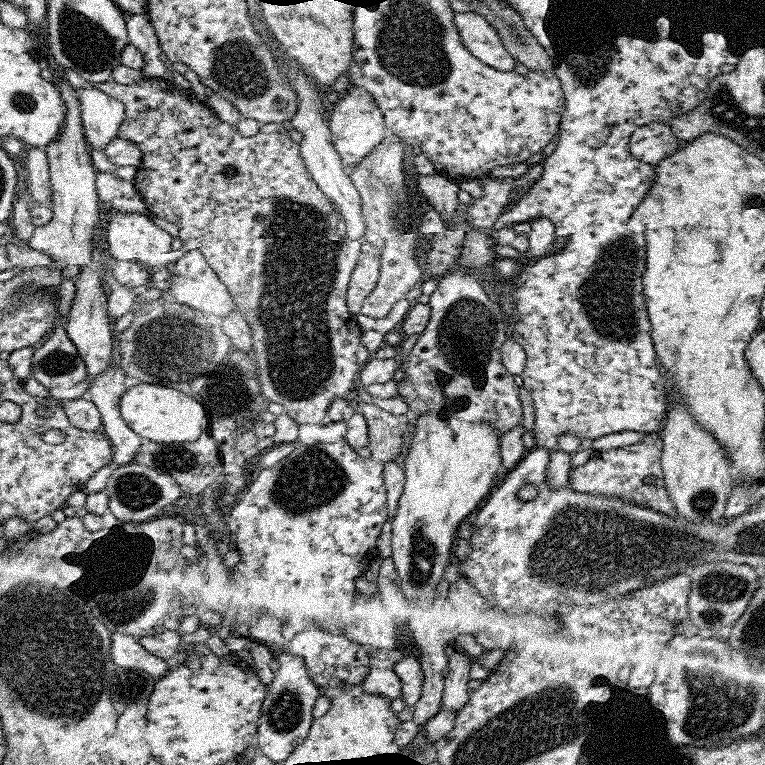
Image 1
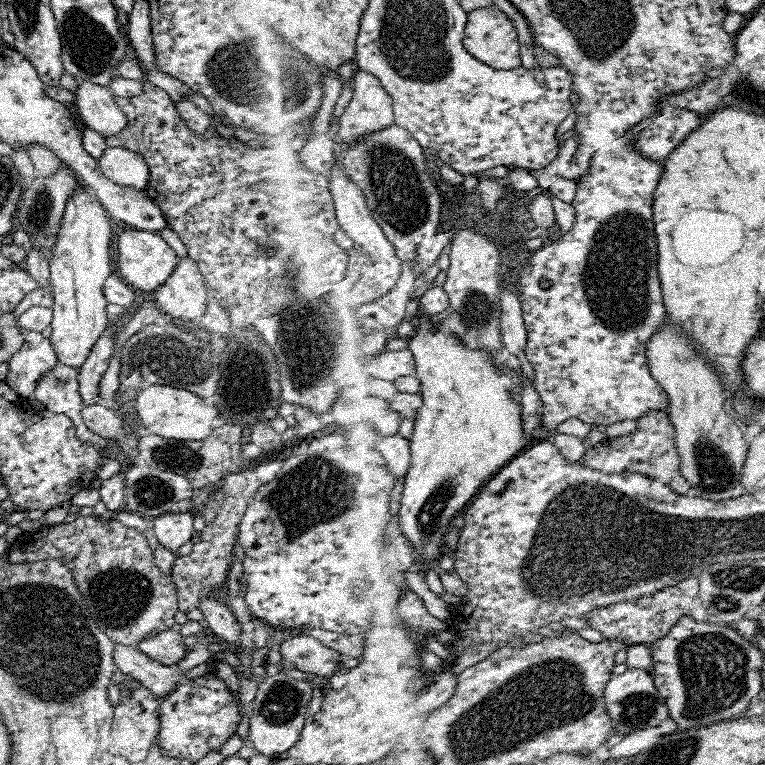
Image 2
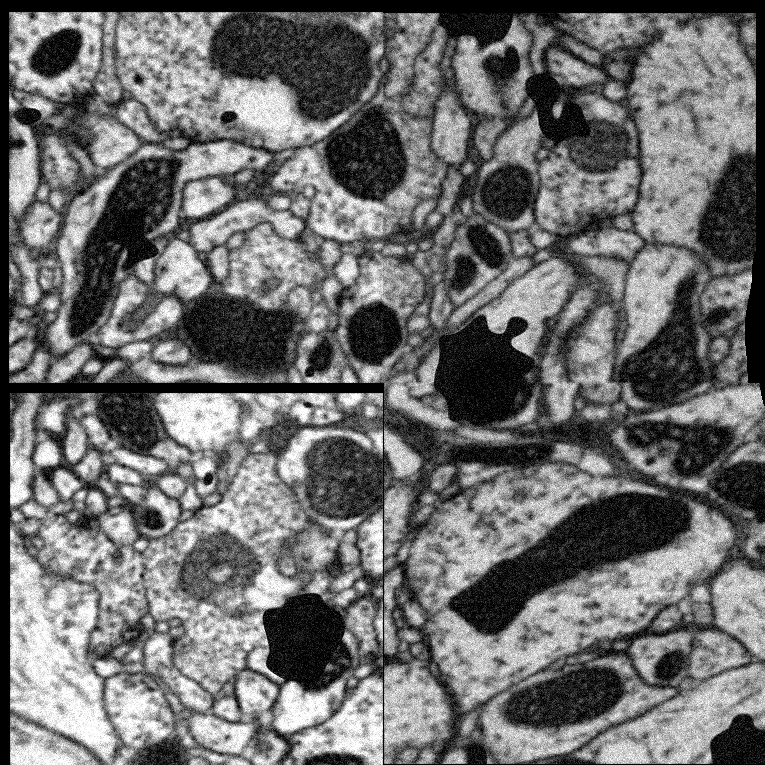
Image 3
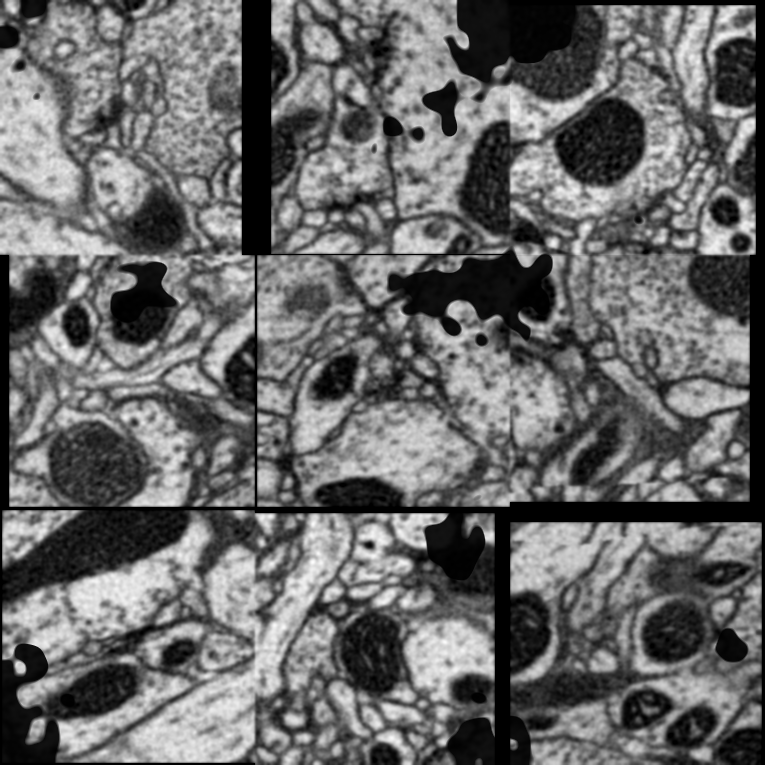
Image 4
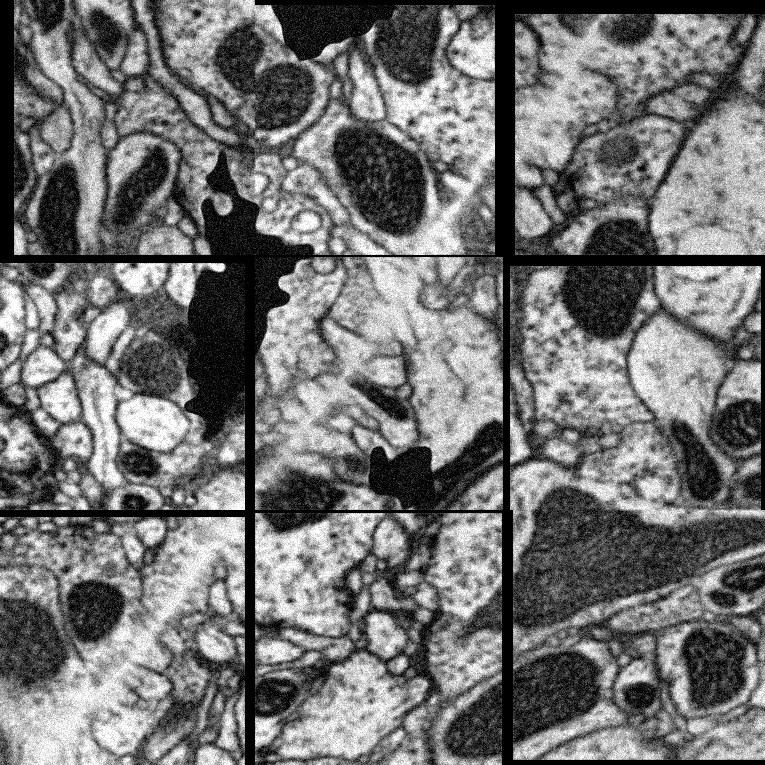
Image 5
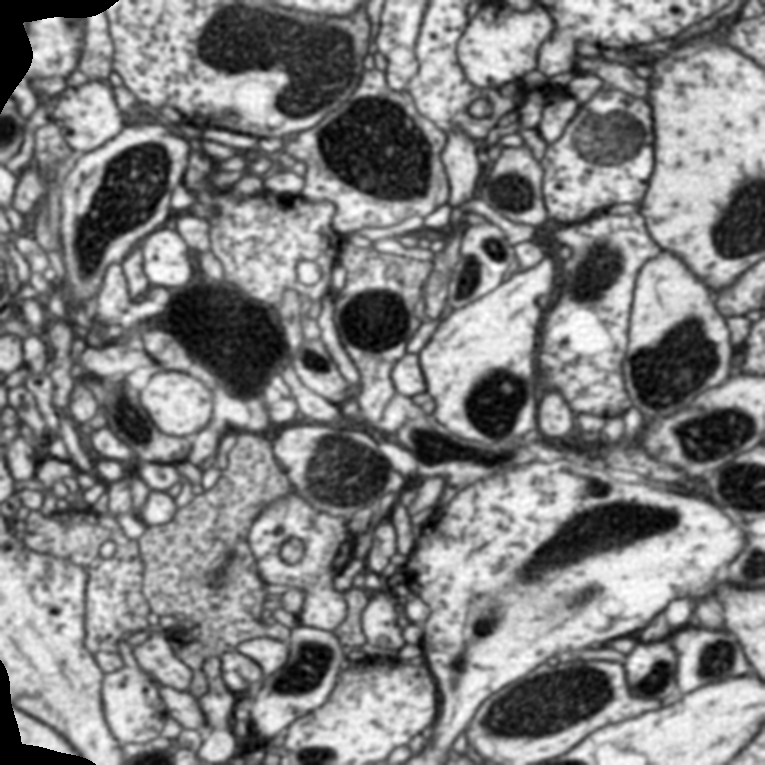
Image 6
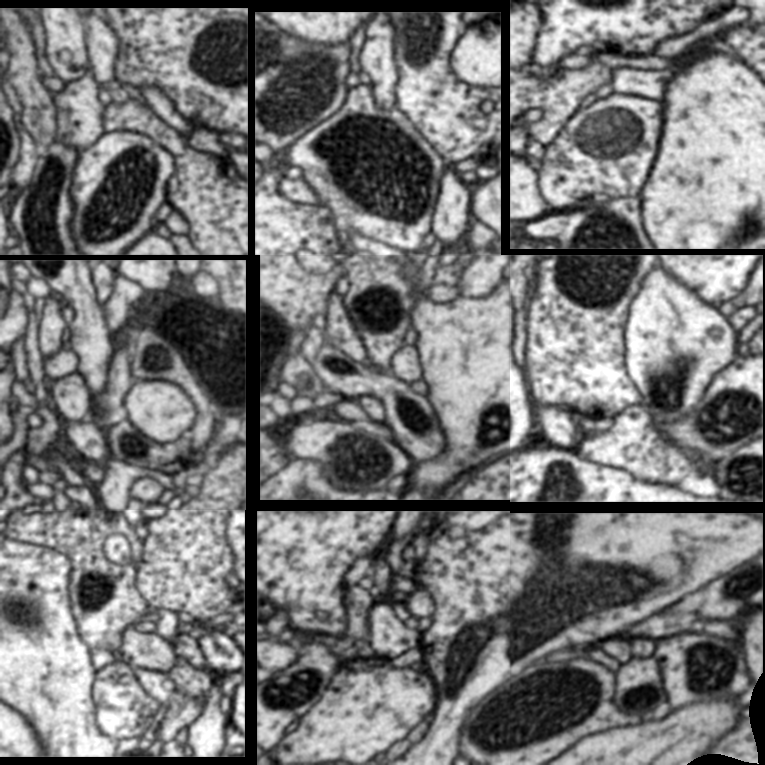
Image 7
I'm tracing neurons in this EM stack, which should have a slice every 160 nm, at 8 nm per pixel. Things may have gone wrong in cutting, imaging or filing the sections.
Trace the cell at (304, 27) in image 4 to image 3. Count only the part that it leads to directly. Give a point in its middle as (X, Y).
(562, 70)

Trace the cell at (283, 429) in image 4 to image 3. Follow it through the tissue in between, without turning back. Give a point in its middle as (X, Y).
(253, 693)

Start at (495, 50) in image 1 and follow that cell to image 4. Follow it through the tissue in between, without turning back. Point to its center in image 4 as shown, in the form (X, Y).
(744, 56)

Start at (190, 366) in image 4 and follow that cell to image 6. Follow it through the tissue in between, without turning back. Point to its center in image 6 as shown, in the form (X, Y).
(407, 378)

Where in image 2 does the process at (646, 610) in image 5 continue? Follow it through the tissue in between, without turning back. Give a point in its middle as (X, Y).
(648, 618)

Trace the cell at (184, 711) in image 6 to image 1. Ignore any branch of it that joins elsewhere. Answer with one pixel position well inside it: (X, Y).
(127, 652)

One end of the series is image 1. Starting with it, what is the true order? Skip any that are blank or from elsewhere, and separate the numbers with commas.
1, 2, 5, 7, 6, 3, 4

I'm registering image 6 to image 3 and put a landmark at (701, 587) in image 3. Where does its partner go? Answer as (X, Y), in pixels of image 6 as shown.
(700, 588)

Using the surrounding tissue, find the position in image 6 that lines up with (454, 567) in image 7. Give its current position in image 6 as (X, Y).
(452, 566)

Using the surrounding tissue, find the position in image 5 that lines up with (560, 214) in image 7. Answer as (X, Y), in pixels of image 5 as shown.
(568, 229)

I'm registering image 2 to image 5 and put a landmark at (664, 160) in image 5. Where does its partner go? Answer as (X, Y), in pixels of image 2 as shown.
(665, 141)

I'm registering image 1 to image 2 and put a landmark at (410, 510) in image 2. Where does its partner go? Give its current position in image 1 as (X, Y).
(402, 518)

